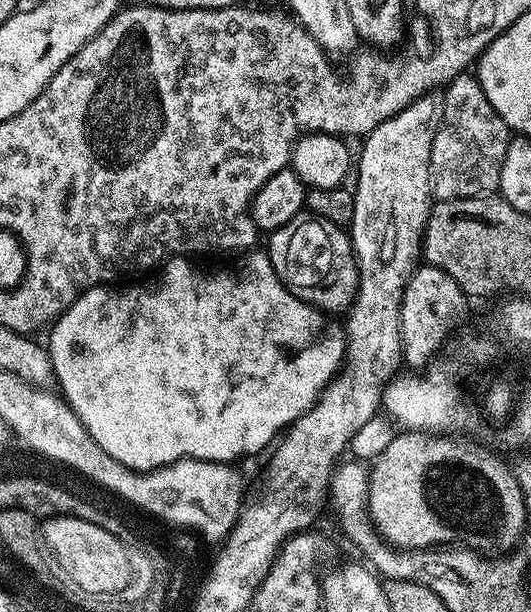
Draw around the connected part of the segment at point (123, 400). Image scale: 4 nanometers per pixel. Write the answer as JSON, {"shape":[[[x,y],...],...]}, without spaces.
{"shape":[[[254,249],[245,256],[238,271],[197,271],[186,257],[171,257],[161,264],[158,276],[143,287],[126,287],[117,291],[117,286],[93,287],[83,293],[77,301],[54,320],[50,331],[48,350],[54,366],[54,379],[62,386],[61,396],[80,417],[90,436],[116,461],[134,471],[154,471],[178,459],[207,459],[213,463],[233,464],[241,455],[254,455],[279,438],[283,429],[289,428],[304,412],[317,401],[323,387],[334,377],[340,366],[340,355],[328,344],[310,347],[306,356],[294,355],[294,343],[314,343],[321,337],[323,312],[298,299],[285,287],[268,258],[265,250]]]}

